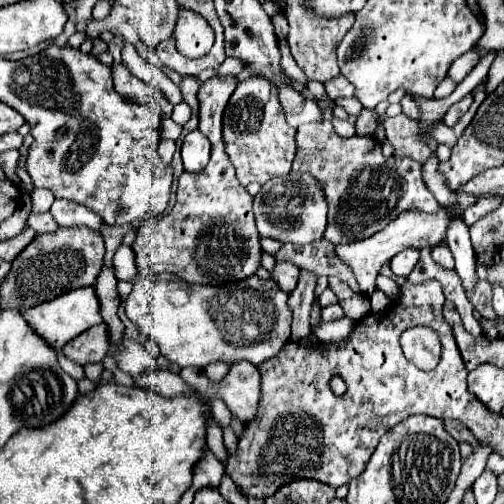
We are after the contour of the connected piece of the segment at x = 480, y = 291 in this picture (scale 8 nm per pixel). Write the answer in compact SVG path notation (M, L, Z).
M477 264L477 286L473 286L473 290L465 290L469 302L475 306L475 310L479 314L483 314L483 318L487 320L495 320L497 314L491 308L491 284L487 282L487 272L481 264Z

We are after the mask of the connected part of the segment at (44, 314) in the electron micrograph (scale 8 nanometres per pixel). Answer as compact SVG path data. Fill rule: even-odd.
M93 286L89 290L71 290L69 294L63 294L61 298L53 298L49 302L37 304L25 312L29 324L35 328L37 334L41 334L53 348L65 346L69 340L73 340L77 334L85 332L87 328L101 324L99 314L99 302L97 294L93 294Z

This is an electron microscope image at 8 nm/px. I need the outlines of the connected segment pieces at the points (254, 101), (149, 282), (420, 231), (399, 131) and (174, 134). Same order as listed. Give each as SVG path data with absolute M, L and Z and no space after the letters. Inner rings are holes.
M253 76L239 82L225 108L223 140L231 164L237 170L237 180L243 186L249 186L251 182L265 184L275 176L289 174L297 152L295 134L297 132L287 126L281 102L277 102L277 90L273 90L273 84L267 78Z
M157 274L153 278L141 278L133 284L133 292L123 302L125 314L133 320L139 332L157 342L161 354L181 368L197 366L205 368L211 362L223 360L227 364L247 360L251 364L261 364L281 352L281 346L289 340L293 312L287 304L289 294L283 292L277 282L259 280L259 276L249 276L241 284L229 282L219 286L189 284L175 274Z
M445 206L439 208L439 212L433 212L433 214L425 214L425 212L419 212L419 210L407 210L405 214L399 214L393 222L389 222L389 226L385 226L383 230L379 230L377 234L361 240L361 242L353 242L353 244L347 244L347 246L335 246L335 252L341 260L345 260L353 272L355 272L355 278L359 282L359 288L363 294L371 296L377 286L375 286L375 278L381 270L381 266L391 260L397 252L413 246L413 248L425 248L427 244L441 244L445 242L445 234L449 232L449 222L453 222L453 216L455 216L455 210L449 208L445 210Z
M405 114L385 118L385 134L393 146L395 158L413 158L419 164L423 164L425 158L429 158L431 154L429 144L425 142L425 136L419 132L417 122Z
M167 120L167 124L161 126L161 136L163 136L163 138L169 138L169 140L177 140L177 138L181 136L181 130L183 130L183 128L181 128L179 124Z

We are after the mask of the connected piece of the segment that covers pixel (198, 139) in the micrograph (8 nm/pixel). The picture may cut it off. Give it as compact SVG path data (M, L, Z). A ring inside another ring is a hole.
M193 130L183 138L181 158L187 172L201 172L209 162L209 154L211 154L211 142L199 130Z

